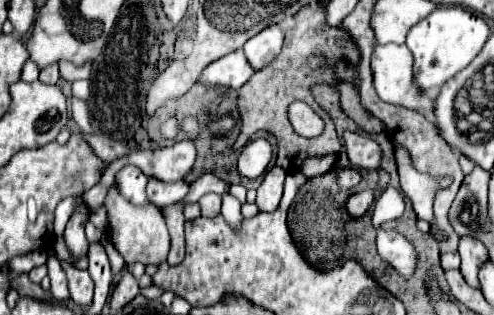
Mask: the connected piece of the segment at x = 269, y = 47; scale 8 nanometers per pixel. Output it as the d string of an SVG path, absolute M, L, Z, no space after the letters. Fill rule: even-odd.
M273 24L263 32L259 32L257 36L249 38L243 46L243 52L247 56L247 62L257 72L265 68L269 62L273 62L273 58L281 52L281 46L283 46L283 32L279 30L279 26Z

